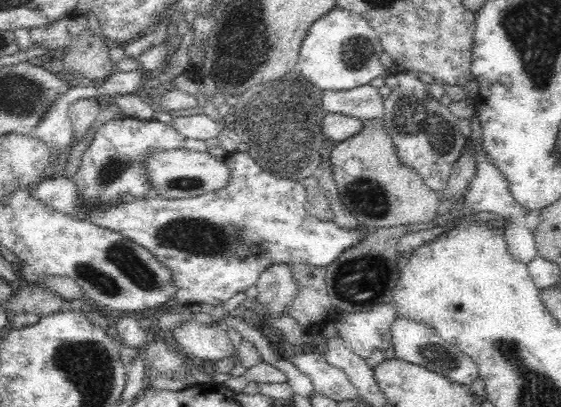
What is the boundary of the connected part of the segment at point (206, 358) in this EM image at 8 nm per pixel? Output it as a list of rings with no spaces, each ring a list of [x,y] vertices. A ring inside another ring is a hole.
[[[195,320],[183,321],[181,325],[178,325],[173,330],[175,341],[182,348],[182,353],[194,360],[206,362],[206,364],[211,361],[217,361],[217,359],[225,359],[225,357],[229,357],[233,353],[231,341],[225,339],[222,333],[223,330],[219,326],[215,326],[215,330],[212,332],[207,329],[207,325],[196,323]]]

